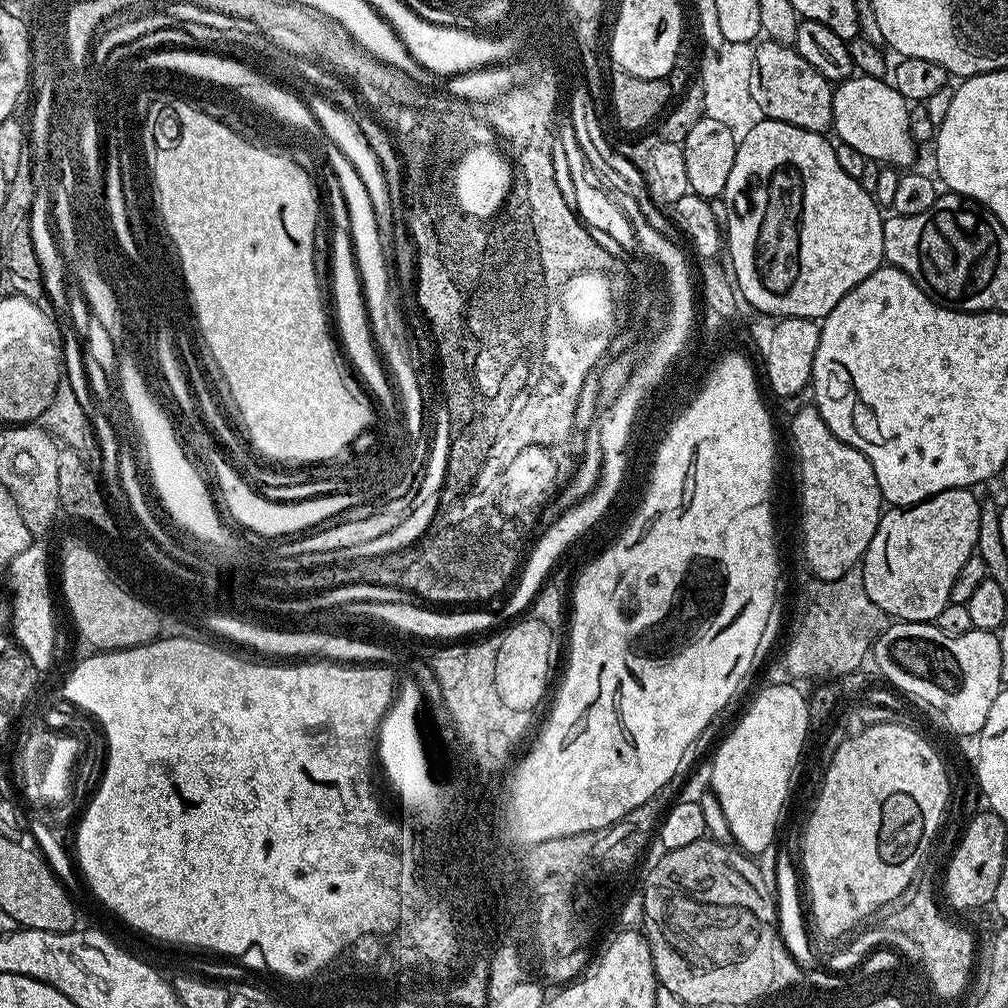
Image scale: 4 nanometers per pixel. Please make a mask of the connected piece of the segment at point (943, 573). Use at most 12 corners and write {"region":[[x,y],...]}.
{"region":[[972,488],[889,507],[864,552],[885,617],[934,622],[976,552]]}

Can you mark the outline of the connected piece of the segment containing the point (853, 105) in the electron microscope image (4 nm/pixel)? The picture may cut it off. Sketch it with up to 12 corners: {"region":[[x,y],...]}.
{"region":[[887,79],[835,85],[832,128],[865,160],[904,170],[909,101]]}

